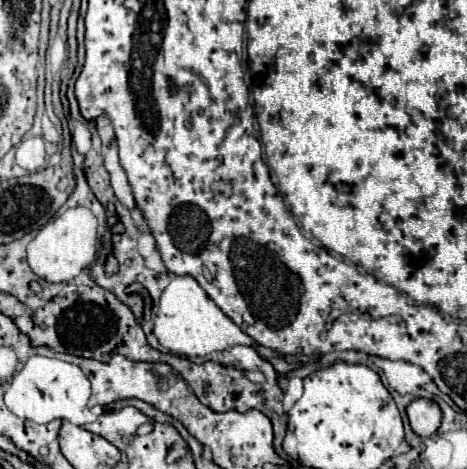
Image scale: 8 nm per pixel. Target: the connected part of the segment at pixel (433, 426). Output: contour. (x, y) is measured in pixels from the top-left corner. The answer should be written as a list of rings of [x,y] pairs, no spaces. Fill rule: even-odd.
[[[417,398],[407,406],[407,416],[409,416],[413,432],[421,438],[427,438],[427,436],[433,436],[439,430],[443,414],[441,414],[441,408],[435,402]]]

